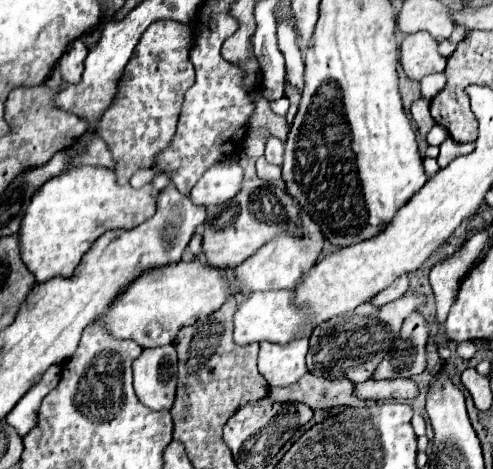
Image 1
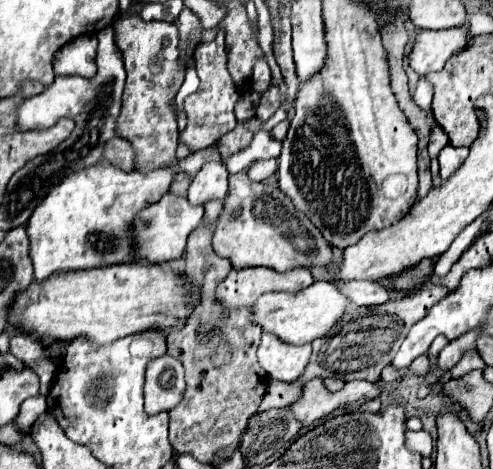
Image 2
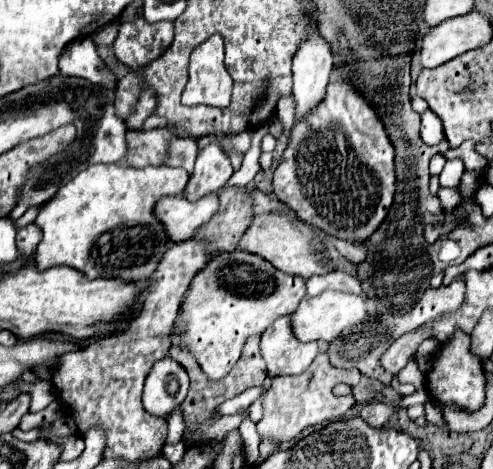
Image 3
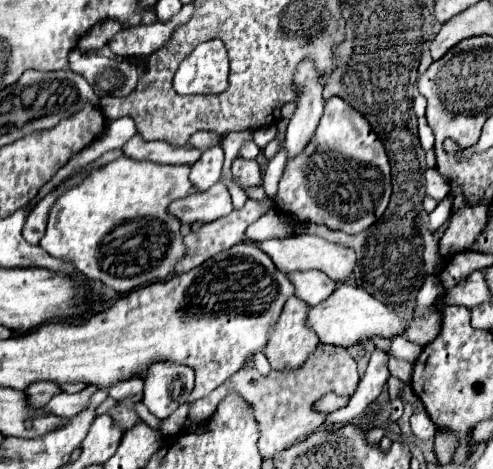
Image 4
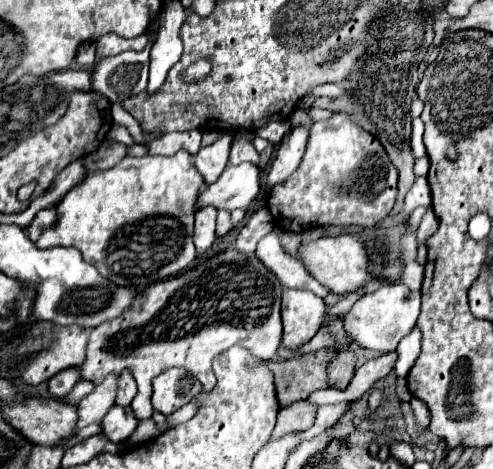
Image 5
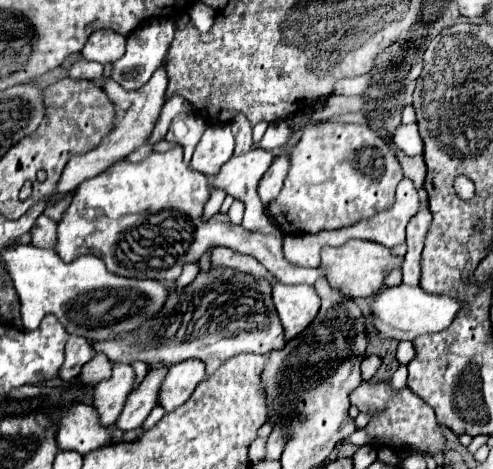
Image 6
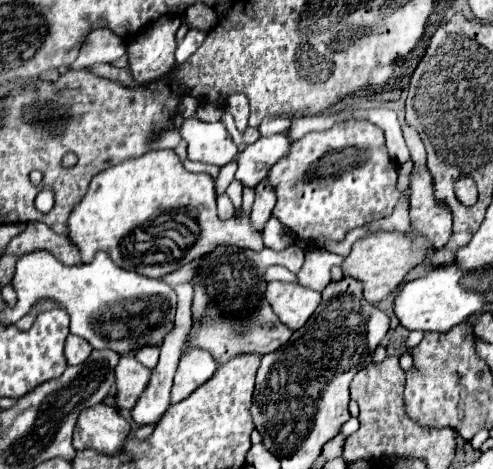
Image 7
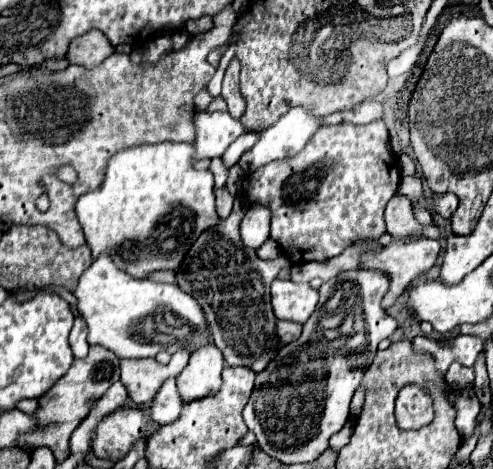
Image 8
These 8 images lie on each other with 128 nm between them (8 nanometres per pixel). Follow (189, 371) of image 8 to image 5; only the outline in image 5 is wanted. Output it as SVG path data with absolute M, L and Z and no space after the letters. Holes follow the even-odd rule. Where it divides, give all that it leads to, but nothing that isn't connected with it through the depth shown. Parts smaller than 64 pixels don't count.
M172 368L152 380L152 406L162 414L172 414L200 394L202 386L186 368Z

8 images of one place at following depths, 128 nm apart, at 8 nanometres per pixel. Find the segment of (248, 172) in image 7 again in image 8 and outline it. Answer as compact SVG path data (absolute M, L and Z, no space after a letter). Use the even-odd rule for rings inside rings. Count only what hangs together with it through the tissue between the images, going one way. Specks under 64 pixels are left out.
M292 108L276 124L264 130L258 142L240 158L240 168L248 176L254 168L260 168L272 160L298 154L310 136L322 126L322 118L306 112L306 108Z

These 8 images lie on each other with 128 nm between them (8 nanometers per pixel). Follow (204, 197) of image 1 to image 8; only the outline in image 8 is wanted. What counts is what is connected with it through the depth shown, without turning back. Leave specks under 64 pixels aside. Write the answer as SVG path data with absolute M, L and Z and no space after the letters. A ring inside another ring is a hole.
M198 112L196 114L196 140L194 158L220 158L226 148L246 132L246 128L234 120L228 112Z

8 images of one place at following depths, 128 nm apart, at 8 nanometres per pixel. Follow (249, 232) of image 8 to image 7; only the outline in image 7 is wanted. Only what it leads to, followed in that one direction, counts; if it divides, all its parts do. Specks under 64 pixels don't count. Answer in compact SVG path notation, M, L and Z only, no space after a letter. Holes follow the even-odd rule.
M264 178L256 188L256 200L254 200L254 206L252 206L252 226L254 230L262 230L264 224L268 222L268 218L272 216L272 208L276 204L276 194L274 194L274 188L268 184L268 178Z

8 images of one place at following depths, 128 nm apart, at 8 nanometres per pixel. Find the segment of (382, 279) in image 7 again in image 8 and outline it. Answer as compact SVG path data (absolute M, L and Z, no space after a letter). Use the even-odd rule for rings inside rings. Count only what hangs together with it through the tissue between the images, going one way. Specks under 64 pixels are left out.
M420 236L420 238L394 238L394 240L392 240L388 246L384 246L380 252L364 252L364 254L360 256L360 266L358 266L358 268L380 270L380 272L384 272L384 274L390 278L390 288L388 288L386 296L382 298L382 306L384 306L384 308L390 308L390 306L396 302L396 298L406 290L406 286L408 286L414 278L418 278L420 274L428 272L428 270L434 266L438 254L440 254L440 244L438 244L438 240L424 238L424 236Z

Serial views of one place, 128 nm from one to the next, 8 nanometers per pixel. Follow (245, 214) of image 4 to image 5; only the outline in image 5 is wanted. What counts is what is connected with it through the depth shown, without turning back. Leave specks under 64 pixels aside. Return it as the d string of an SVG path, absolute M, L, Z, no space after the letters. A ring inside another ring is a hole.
M220 210L218 212L218 224L216 224L216 236L218 238L224 238L230 230L232 230L232 222L230 222L230 214L226 210Z

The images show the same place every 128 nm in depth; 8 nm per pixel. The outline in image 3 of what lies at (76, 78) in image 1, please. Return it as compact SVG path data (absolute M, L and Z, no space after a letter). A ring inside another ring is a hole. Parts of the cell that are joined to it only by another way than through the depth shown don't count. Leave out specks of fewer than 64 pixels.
M76 38L68 48L64 48L60 56L60 74L62 76L76 76L84 78L98 86L114 86L116 76L114 72L100 60L96 52L96 44L92 38Z

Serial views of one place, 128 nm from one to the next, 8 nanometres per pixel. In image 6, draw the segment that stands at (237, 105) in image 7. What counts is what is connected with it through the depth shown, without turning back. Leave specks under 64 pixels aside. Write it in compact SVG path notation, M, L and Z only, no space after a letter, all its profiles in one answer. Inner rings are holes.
M236 114L236 118L232 120L230 126L232 126L232 132L236 136L234 156L240 156L240 154L252 150L254 142L252 142L252 126L250 126L250 122L242 114Z

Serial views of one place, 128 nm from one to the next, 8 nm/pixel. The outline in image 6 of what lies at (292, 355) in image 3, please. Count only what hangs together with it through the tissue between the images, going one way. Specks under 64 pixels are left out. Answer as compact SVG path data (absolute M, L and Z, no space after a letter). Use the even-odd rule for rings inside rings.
M274 284L272 290L274 304L286 332L286 340L292 340L316 318L316 312L320 310L320 296L314 288L308 288L306 284Z

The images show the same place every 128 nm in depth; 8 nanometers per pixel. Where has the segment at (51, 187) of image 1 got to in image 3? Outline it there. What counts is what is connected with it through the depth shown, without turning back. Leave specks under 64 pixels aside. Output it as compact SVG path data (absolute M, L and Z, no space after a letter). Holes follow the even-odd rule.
M94 164L72 178L58 194L40 208L34 224L42 228L44 238L36 250L36 268L48 270L52 266L70 266L92 278L122 278L126 282L148 282L154 274L162 254L170 248L170 240L164 226L156 220L152 208L164 196L180 196L188 184L188 172L184 168L170 166L146 166L126 168L122 164Z

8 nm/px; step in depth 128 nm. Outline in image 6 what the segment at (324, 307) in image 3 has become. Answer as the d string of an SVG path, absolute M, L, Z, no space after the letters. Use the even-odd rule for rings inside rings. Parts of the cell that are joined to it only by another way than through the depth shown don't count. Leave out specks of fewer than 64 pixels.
M400 284L400 286L392 286L392 288L382 288L374 296L370 312L374 316L372 324L382 340L404 342L404 340L414 340L420 334L446 330L452 324L458 308L460 308L460 302L456 300L456 296L450 296L450 294L430 296L418 286Z

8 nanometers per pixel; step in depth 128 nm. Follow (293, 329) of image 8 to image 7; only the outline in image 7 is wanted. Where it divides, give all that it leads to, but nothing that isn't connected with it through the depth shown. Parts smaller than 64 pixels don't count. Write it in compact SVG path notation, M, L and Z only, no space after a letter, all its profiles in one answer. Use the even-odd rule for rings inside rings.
M260 300L260 304L256 304L256 312L252 312L250 318L240 320L240 322L234 322L234 318L228 316L222 308L216 308L216 304L208 302L208 306L204 308L204 314L200 318L200 326L194 328L194 324L196 322L192 320L192 328L184 342L184 352L190 352L194 348L208 350L218 364L224 364L242 354L262 354L262 356L270 354L276 348L284 346L292 336L290 328L286 328L278 320L278 316L272 312L272 308L266 300Z

